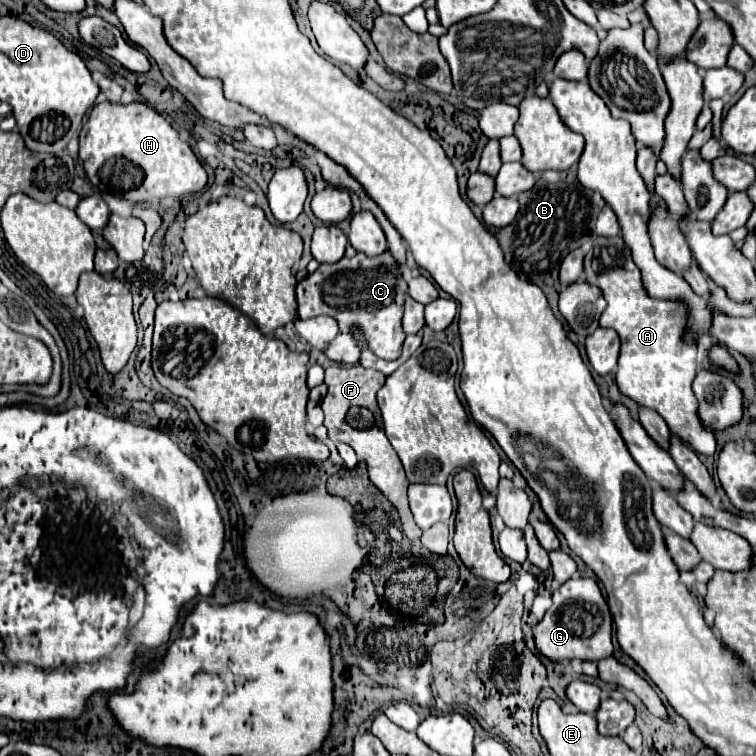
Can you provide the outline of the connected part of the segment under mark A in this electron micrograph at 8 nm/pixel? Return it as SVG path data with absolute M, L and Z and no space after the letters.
M621 236L615 238L599 238L585 254L583 262L583 272L585 272L585 282L591 286L597 286L607 302L607 308L603 310L599 318L601 328L613 328L619 334L621 340L621 354L619 354L619 368L617 368L617 386L619 392L639 406L655 410L669 426L671 434L681 438L685 444L689 444L695 452L713 456L715 452L715 434L705 430L697 418L697 398L691 392L691 382L695 378L697 370L697 346L695 344L685 344L681 342L681 330L685 328L685 306L677 306L677 302L653 302L653 298L645 298L645 290L641 290L641 276L637 272L637 266L631 260L629 250L625 248Z

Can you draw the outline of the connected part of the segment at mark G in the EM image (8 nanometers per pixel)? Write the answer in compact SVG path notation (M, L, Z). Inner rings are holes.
M571 578L553 592L553 606L535 626L535 644L551 660L601 660L613 654L613 620L609 606L591 578ZM585 630L585 636L583 636Z

